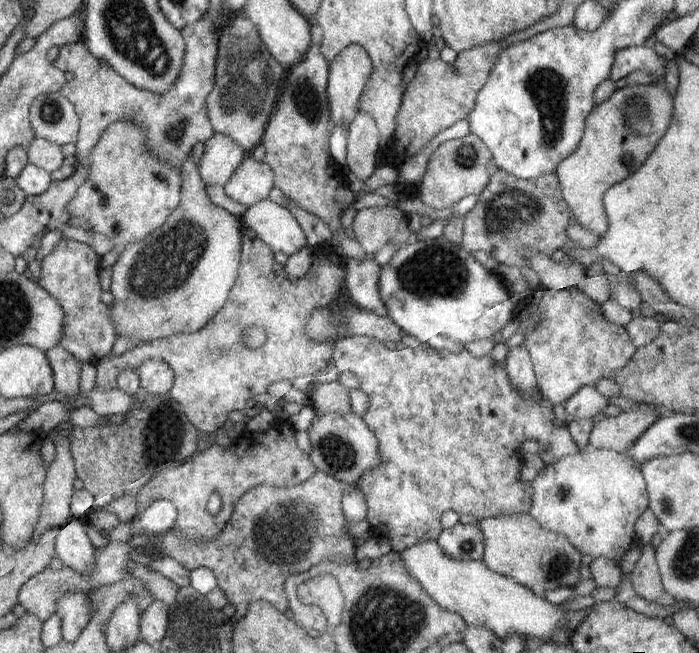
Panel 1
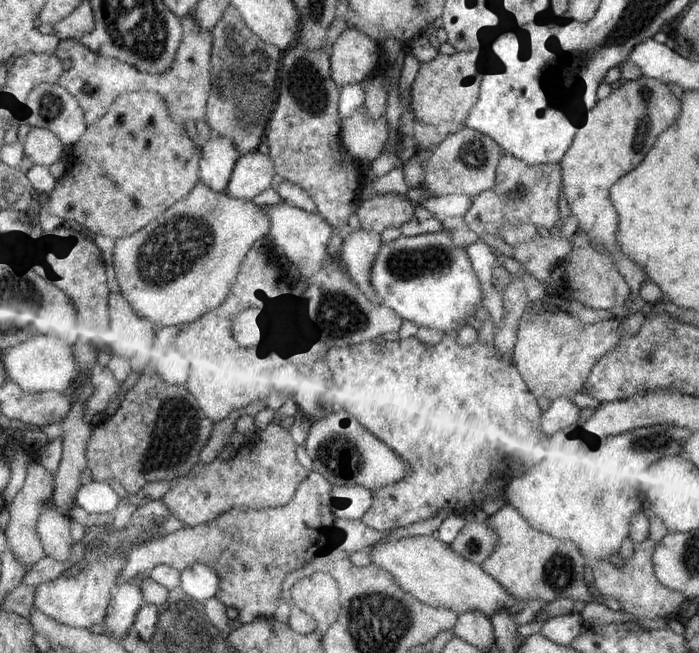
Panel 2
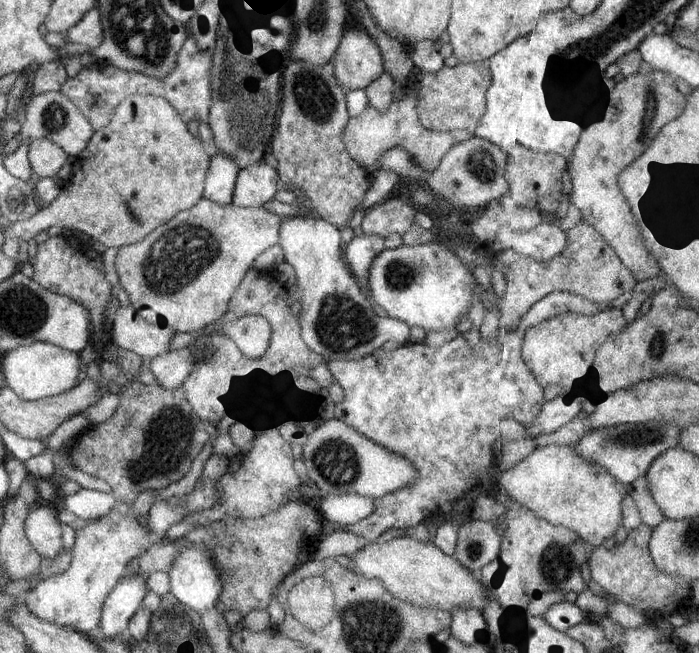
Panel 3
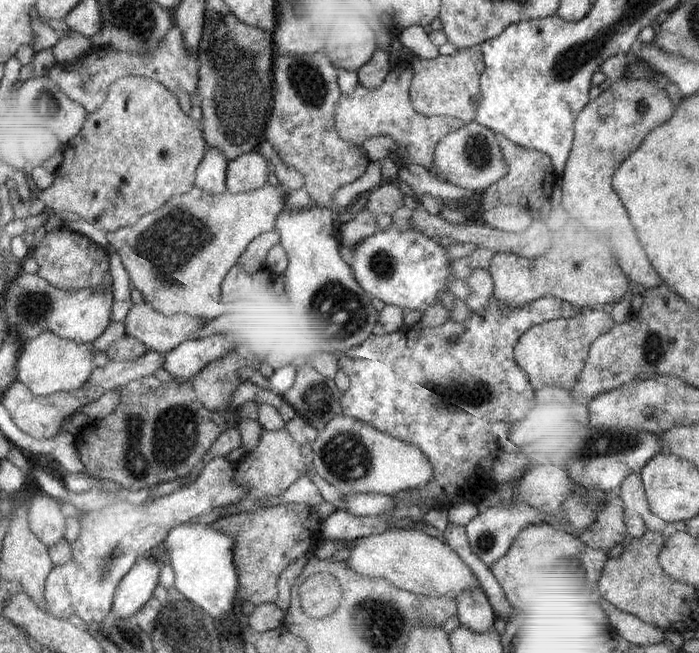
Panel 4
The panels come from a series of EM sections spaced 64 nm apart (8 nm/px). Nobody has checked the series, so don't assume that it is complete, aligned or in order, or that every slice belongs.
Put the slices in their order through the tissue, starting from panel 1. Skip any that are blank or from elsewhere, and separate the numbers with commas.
1, 2, 3, 4

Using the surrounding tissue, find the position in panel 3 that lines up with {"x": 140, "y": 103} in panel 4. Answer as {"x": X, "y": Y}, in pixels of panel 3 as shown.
{"x": 148, "y": 116}

